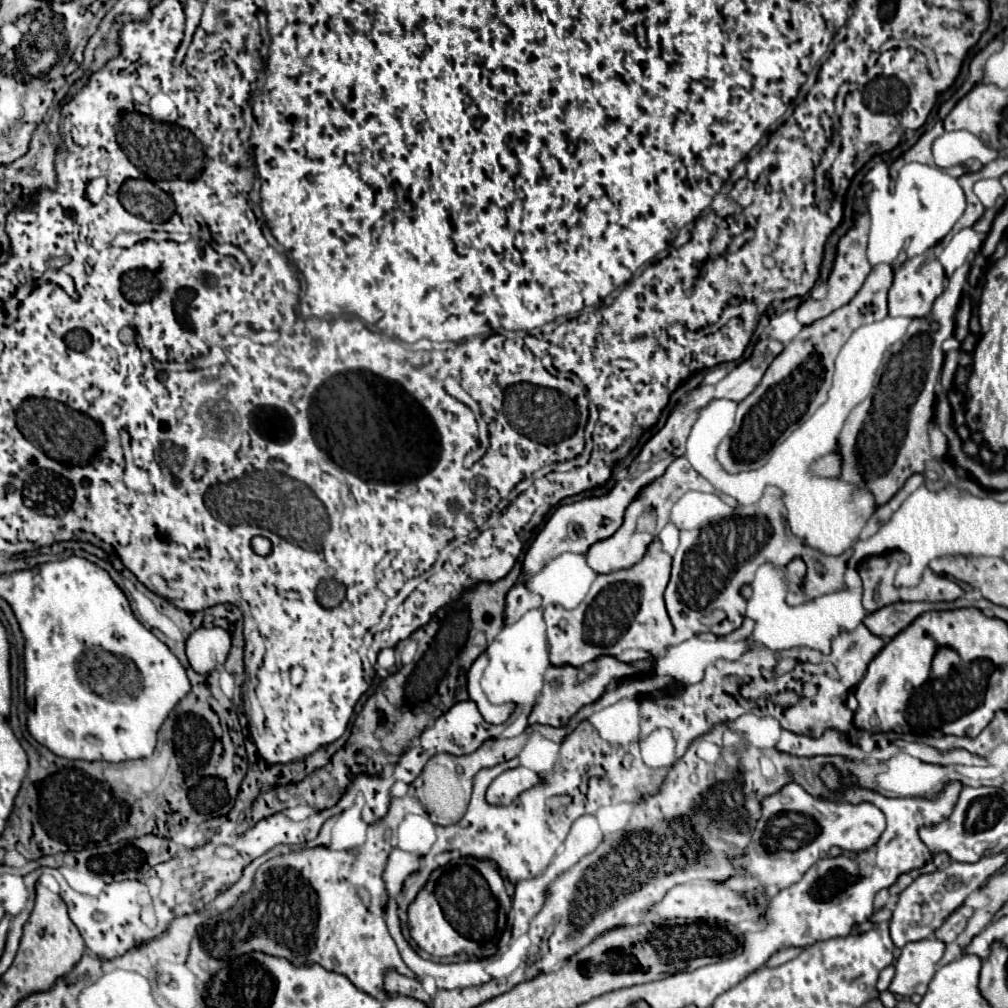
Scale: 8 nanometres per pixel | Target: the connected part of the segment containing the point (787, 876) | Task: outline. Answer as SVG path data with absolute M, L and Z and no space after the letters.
M789 783L779 793L765 797L761 805L763 805L763 815L761 815L757 829L753 833L753 841L747 847L747 853L739 861L735 861L735 867L737 869L741 867L743 873L725 881L727 887L749 891L749 897L753 901L759 899L761 903L765 903L767 897L777 895L781 889L797 883L805 875L805 871L811 865L815 865L815 861L829 857L831 847L841 847L843 851L859 853L861 849L869 849L869 845L875 845L877 837L881 837L881 833L885 831L885 817L875 805L871 805L871 803L861 803L861 805L835 803L829 799L811 797L809 793L805 793L805 789L801 789L795 783Z

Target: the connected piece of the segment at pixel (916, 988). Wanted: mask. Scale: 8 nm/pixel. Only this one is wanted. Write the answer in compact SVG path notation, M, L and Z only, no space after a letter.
M935 937L905 945L895 963L895 977L889 991L899 997L911 997L913 993L925 995L935 975L935 965L943 957L943 949L945 945Z

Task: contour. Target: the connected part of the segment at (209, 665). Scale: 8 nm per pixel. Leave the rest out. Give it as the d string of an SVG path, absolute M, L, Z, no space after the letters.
M221 627L195 629L185 643L189 665L195 673L211 673L223 665L231 649L231 637Z

